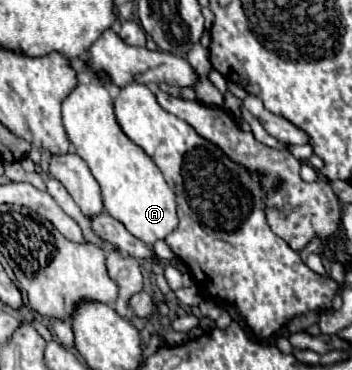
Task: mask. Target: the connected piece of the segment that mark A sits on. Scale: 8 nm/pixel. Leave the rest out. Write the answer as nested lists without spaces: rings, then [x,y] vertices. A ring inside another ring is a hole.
[[[102,82],[78,84],[62,102],[62,122],[74,152],[88,164],[100,184],[104,210],[146,244],[166,238],[176,226],[176,196],[154,160],[134,144],[114,116],[114,100]]]

